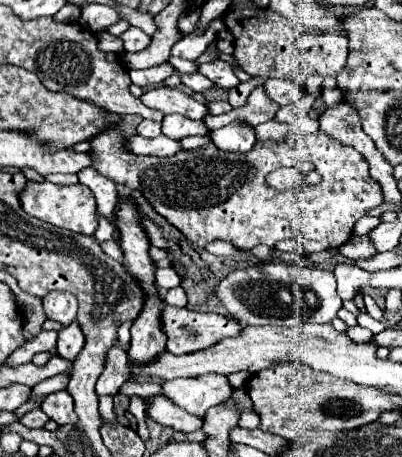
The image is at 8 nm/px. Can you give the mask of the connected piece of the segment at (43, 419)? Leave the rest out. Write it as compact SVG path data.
M34 409L30 413L26 413L22 419L20 419L22 425L30 427L30 429L42 429L46 423L48 423L48 415L42 411L42 409Z

